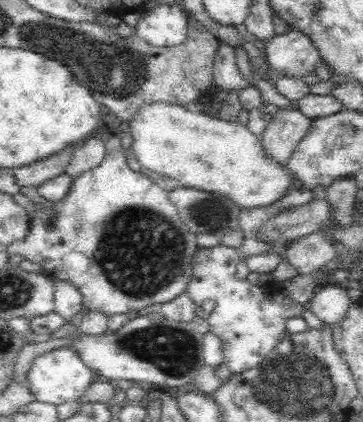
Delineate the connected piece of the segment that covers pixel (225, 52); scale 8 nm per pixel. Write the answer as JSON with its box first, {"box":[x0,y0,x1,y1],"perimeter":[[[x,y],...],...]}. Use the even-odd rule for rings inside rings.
{"box":[213,42,248,92],"perimeter":[[[220,42],[213,57],[213,83],[227,92],[239,91],[248,86],[236,65],[235,48]]]}

